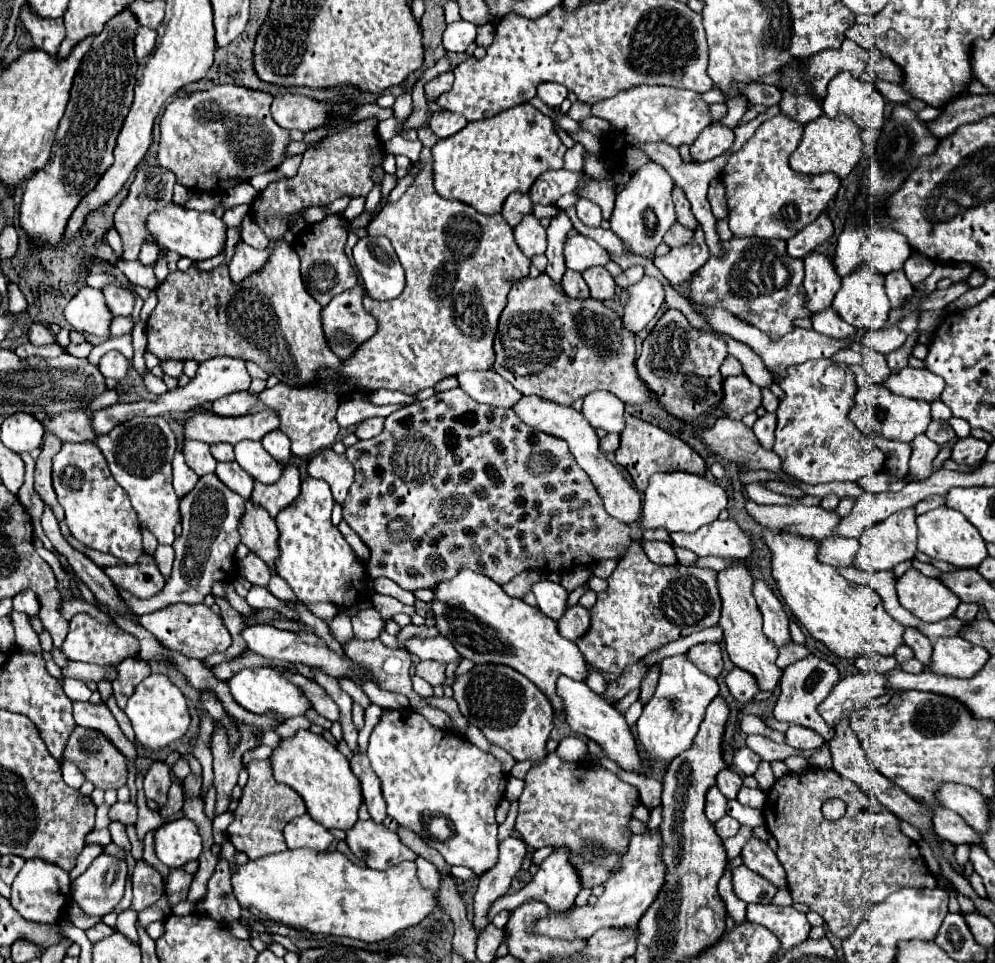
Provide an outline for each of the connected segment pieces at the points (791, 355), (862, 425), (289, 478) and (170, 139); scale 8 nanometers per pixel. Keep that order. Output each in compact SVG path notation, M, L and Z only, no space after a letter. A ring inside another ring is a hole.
M693 303L693 307L695 307L701 315L707 317L707 321L711 323L713 329L717 329L717 331L721 331L721 333L727 333L727 335L731 335L733 339L737 339L737 341L741 341L741 343L747 343L747 345L763 359L765 367L767 367L769 373L773 375L773 381L781 381L781 379L785 377L785 369L787 369L789 365L797 365L797 363L803 363L803 361L807 361L807 359L833 357L833 355L839 353L841 349L849 349L851 345L861 343L863 337L869 333L867 329L859 329L859 331L855 331L855 337L833 339L833 337L821 335L821 333L817 333L817 331L807 331L807 329L795 327L791 333L783 335L779 341L773 343L773 341L769 341L769 337L767 337L765 333L761 333L759 329L755 329L755 327L751 327L751 325L739 321L737 317L733 317L731 313L727 313L727 311L723 311L723 309L709 309L709 307L701 307L701 305L695 305L695 303Z
M869 383L865 387L859 387L855 393L855 405L849 413L849 419L855 423L855 427L863 433L875 433L879 437L887 437L891 441L905 441L911 443L915 435L921 435L927 425L931 423L931 409L927 401L919 399L907 399L891 393L885 385Z
M287 465L287 469L283 471L283 477L273 483L273 485L263 485L263 483L255 483L255 489L251 493L253 503L265 507L271 517L275 517L283 507L291 505L295 501L295 497L299 497L301 493L301 477L295 465Z
M215 85L209 91L193 91L185 97L173 99L163 117L161 117L161 139L157 159L159 165L177 175L177 183L183 183L187 189L231 189L243 181L249 181L253 175L269 171L283 161L285 147L289 137L285 129L275 125L269 105L273 95L257 89L247 89L241 85Z

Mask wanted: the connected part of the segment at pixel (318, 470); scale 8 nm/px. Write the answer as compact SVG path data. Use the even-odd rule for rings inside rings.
M323 449L323 453L317 453L309 461L307 471L311 477L327 481L335 501L345 503L353 485L353 465L347 461L345 455L337 455L333 449Z

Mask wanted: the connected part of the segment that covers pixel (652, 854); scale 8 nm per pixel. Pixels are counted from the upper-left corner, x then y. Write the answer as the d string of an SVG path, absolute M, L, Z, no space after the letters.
M649 831L637 835L633 833L629 839L627 851L619 857L619 867L609 875L605 883L605 893L599 897L595 905L577 907L565 915L551 917L551 921L539 921L539 929L535 933L547 933L547 937L591 937L591 933L603 927L619 927L619 929L635 929L645 911L659 897L665 887L667 865L663 861L663 837L661 831Z

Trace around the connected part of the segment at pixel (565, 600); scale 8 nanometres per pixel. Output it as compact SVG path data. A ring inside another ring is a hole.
M543 579L533 585L533 593L537 597L539 609L555 621L559 621L563 613L569 609L569 593L561 583Z

